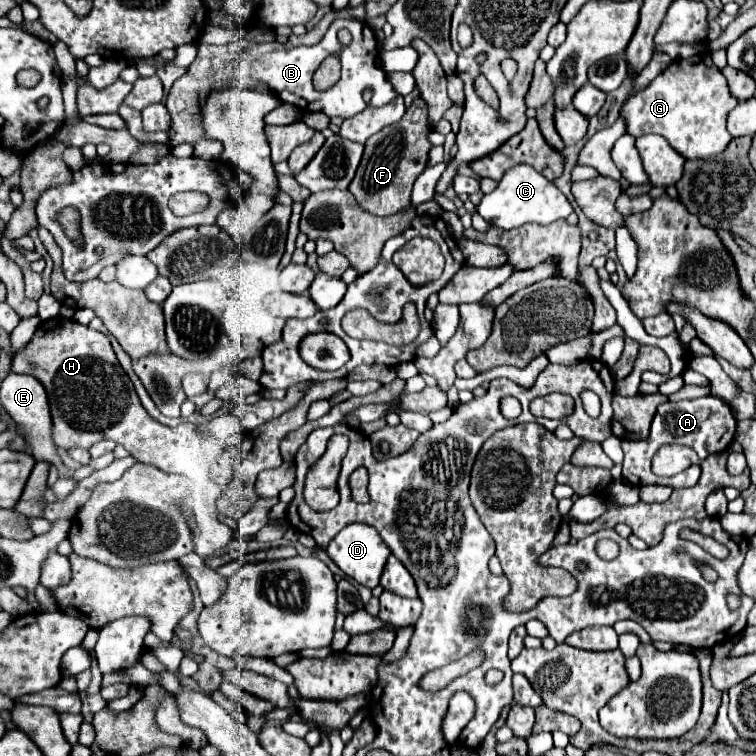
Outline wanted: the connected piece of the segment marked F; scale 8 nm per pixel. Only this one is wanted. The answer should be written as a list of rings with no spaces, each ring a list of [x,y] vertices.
[[[416,98],[398,124],[380,130],[366,142],[362,162],[348,190],[354,194],[358,206],[368,214],[390,216],[408,206],[412,184],[424,172],[430,150],[430,142],[426,138],[426,134],[430,132],[426,112],[428,110],[424,110],[424,102]]]

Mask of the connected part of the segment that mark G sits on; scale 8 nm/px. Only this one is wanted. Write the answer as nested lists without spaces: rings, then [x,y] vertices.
[[[704,52],[672,62],[646,90],[624,104],[622,114],[628,122],[628,134],[636,138],[644,134],[660,134],[678,154],[696,160],[712,158],[728,146],[732,136],[726,130],[726,116],[736,104],[738,100],[730,94],[726,78],[716,68],[710,54]]]

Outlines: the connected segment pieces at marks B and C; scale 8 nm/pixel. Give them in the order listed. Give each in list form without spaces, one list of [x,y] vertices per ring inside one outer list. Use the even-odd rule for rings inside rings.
[[[337,19],[330,25],[324,38],[314,46],[298,46],[298,48],[278,50],[258,56],[250,64],[250,78],[264,82],[280,98],[280,102],[292,104],[304,112],[324,112],[330,118],[334,116],[352,118],[354,114],[364,110],[364,106],[386,106],[398,96],[398,92],[388,80],[388,74],[384,74],[376,64],[378,52],[380,50],[378,50],[376,36],[368,25],[357,20]],[[343,28],[348,29],[352,36],[350,44],[346,46],[340,44],[337,36],[338,31]],[[334,54],[338,54],[340,64],[342,64],[342,80],[336,82],[330,90],[318,92],[312,86],[312,76],[316,68],[324,62],[324,58],[334,56]],[[364,90],[372,90],[372,100],[368,104],[362,98]]]
[[[518,164],[518,166],[512,166],[508,170],[508,174],[502,176],[498,186],[490,194],[484,194],[476,212],[486,222],[490,222],[502,230],[512,230],[512,228],[520,228],[520,226],[528,224],[528,222],[548,226],[552,222],[556,222],[558,218],[568,218],[574,210],[572,210],[572,204],[566,200],[566,196],[550,180],[546,180],[532,166]]]

